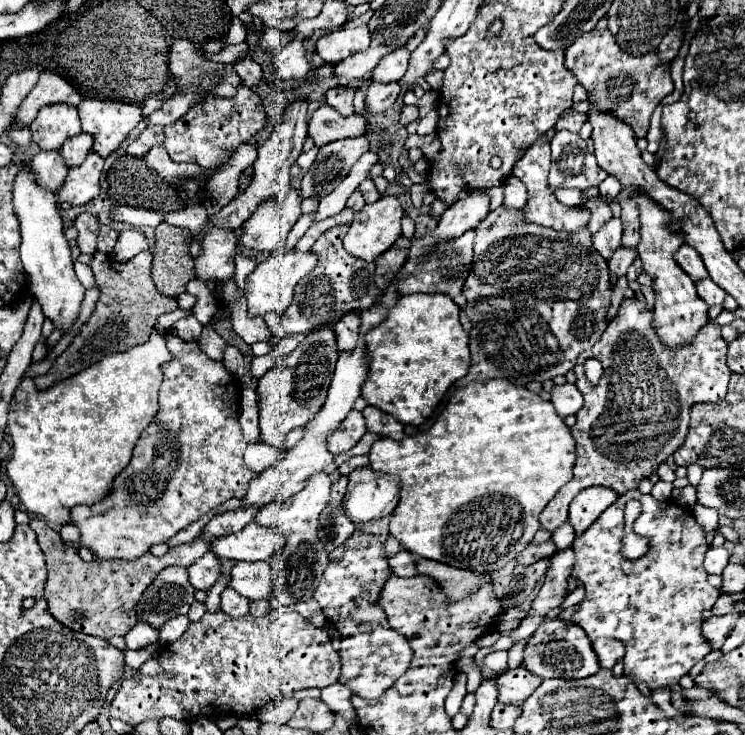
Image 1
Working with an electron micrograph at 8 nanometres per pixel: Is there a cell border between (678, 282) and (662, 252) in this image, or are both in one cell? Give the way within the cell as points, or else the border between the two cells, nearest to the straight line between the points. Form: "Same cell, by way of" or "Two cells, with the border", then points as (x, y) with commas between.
Same cell, by way of (665, 267)

